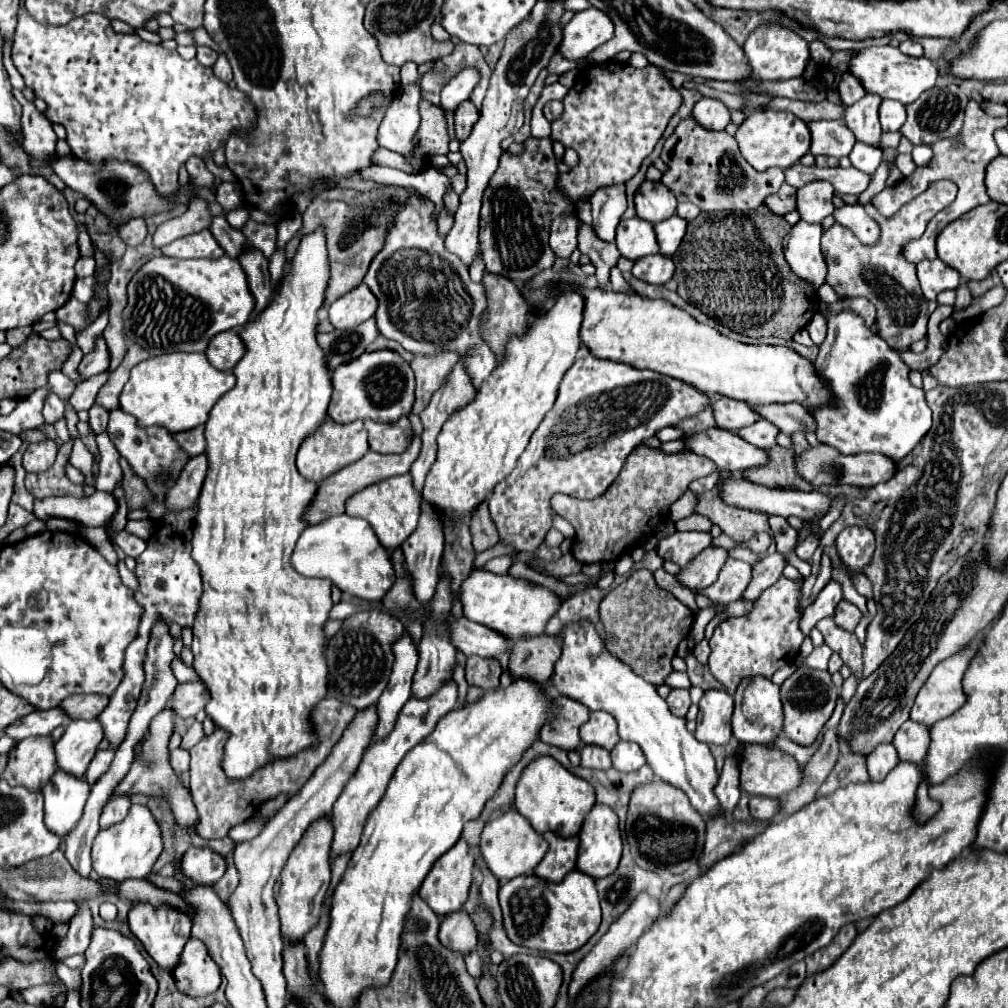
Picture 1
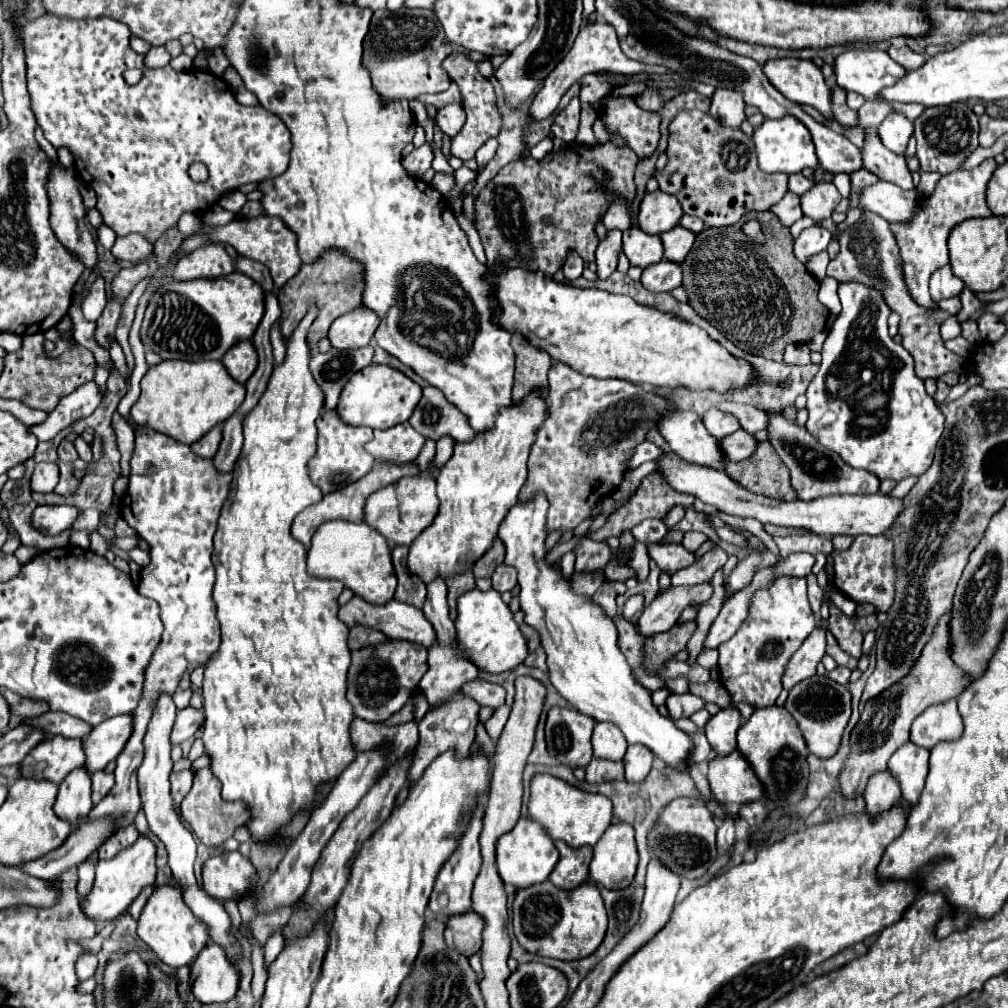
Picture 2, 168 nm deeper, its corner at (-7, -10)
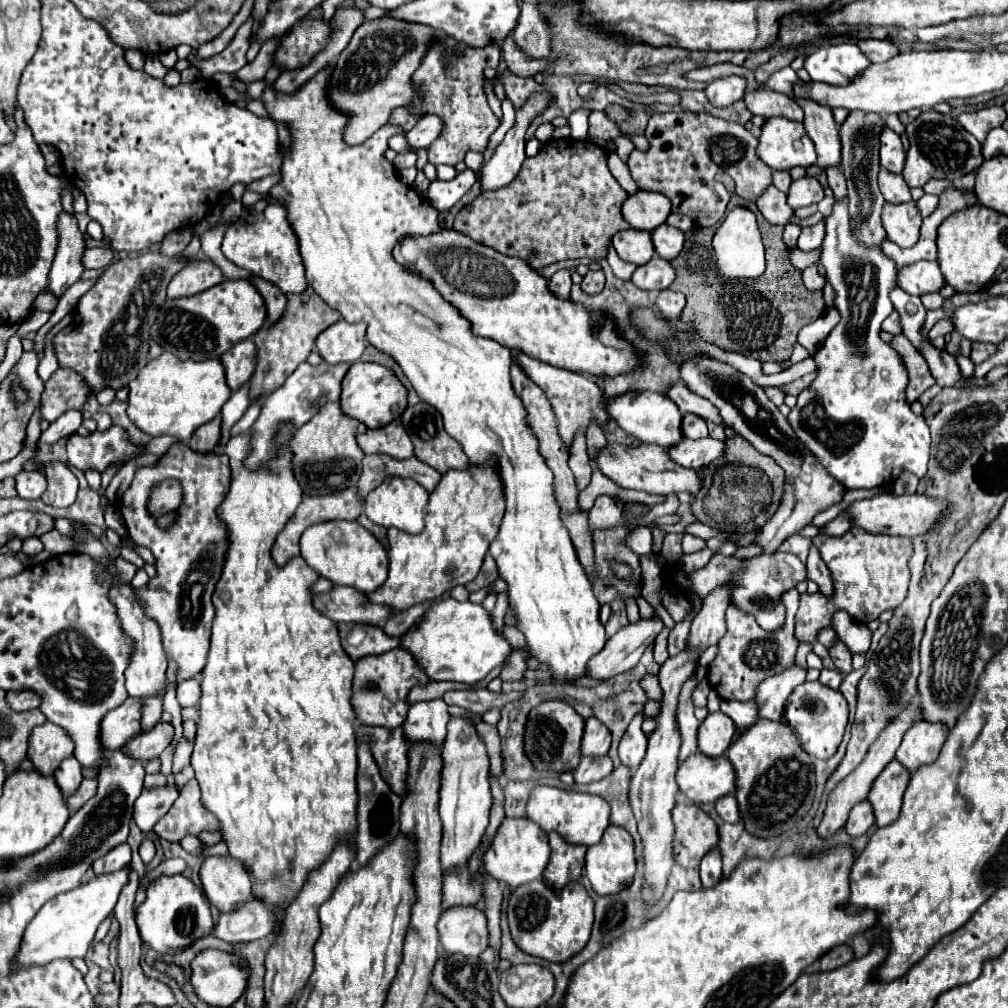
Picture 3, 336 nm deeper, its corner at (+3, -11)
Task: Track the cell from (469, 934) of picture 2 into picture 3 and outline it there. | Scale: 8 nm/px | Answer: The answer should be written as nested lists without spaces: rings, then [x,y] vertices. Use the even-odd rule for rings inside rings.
[[[453,907],[443,911],[439,923],[443,949],[465,957],[479,957],[489,947],[485,913],[479,907]]]

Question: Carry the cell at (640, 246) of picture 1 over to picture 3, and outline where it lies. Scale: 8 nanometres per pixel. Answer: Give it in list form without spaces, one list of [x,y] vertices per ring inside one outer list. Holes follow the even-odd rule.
[[[637,229],[619,231],[613,235],[613,247],[623,261],[635,265],[645,265],[655,255],[649,231],[637,231]]]

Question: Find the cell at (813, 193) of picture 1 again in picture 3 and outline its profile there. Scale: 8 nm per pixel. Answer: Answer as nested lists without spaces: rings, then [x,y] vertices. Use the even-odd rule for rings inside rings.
[[[801,177],[791,183],[791,189],[787,193],[787,203],[793,209],[807,207],[811,203],[819,203],[823,199],[823,187],[815,177]]]

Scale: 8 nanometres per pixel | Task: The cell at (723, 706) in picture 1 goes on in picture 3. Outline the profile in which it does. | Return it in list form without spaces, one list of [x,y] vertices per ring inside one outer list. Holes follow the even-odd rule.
[[[721,711],[709,713],[705,721],[699,725],[699,751],[707,757],[719,757],[731,745],[735,735],[735,723]]]

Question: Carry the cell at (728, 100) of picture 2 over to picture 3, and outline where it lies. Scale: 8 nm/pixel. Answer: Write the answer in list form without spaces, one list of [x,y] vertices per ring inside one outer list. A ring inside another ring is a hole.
[[[729,75],[729,77],[723,77],[723,79],[711,81],[705,87],[705,93],[707,93],[709,103],[713,103],[715,107],[727,107],[727,105],[739,101],[745,95],[745,87],[747,87],[745,77]]]

